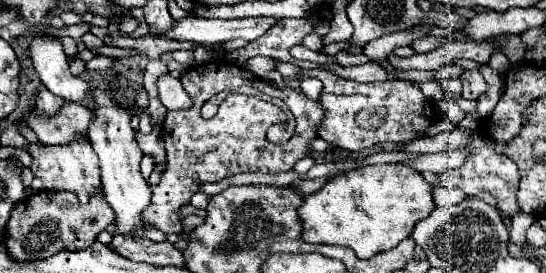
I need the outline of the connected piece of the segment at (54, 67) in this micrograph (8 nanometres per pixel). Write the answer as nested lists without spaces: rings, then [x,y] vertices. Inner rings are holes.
[[[34,36],[28,44],[28,56],[50,92],[64,98],[66,102],[82,102],[90,98],[92,86],[86,80],[74,78],[70,74],[68,58],[58,38]]]

